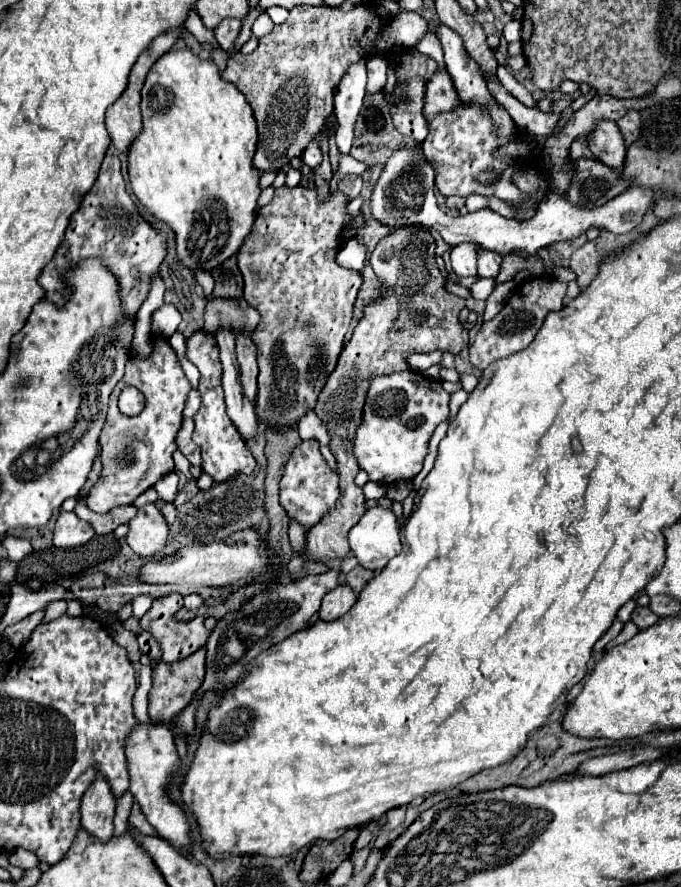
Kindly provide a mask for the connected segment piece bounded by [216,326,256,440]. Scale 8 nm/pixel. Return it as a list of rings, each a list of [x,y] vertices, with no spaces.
[[[230,326],[218,328],[216,342],[218,342],[218,348],[220,348],[220,360],[222,360],[222,366],[224,366],[222,386],[224,386],[224,392],[226,392],[228,416],[230,416],[230,420],[234,420],[242,438],[252,440],[254,434],[256,434],[256,412],[254,412],[254,402],[246,400],[246,394],[242,392],[232,328]]]

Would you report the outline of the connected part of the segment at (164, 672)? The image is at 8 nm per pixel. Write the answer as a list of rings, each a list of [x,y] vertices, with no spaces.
[[[206,646],[200,648],[198,652],[190,654],[184,660],[178,662],[158,662],[154,666],[154,684],[152,690],[148,694],[148,716],[152,720],[164,720],[170,722],[182,708],[186,708],[186,704],[190,704],[190,700],[194,698],[194,692],[202,686],[206,674]]]

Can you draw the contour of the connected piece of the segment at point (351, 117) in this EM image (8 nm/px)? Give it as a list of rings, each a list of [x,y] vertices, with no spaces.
[[[354,64],[350,72],[342,78],[338,92],[334,96],[334,112],[338,116],[338,130],[336,130],[336,146],[342,154],[348,154],[352,148],[352,136],[354,136],[354,122],[362,108],[362,100],[366,94],[366,66]]]

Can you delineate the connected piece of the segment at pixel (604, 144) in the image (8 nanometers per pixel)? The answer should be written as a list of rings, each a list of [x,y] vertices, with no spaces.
[[[598,120],[588,134],[588,148],[592,154],[610,168],[620,168],[626,158],[622,132],[614,120]]]

